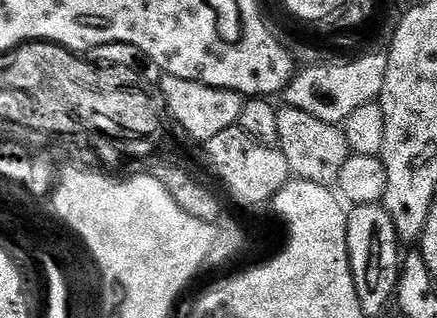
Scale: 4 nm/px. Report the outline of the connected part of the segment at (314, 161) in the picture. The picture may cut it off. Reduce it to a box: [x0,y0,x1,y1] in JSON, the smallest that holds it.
[277,105,352,187]

